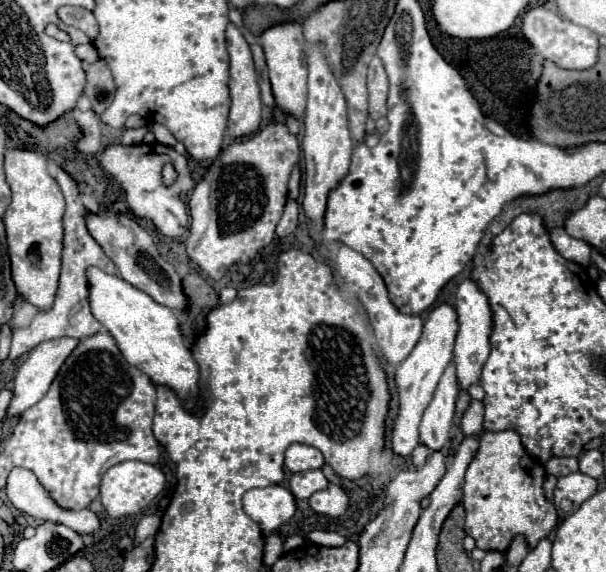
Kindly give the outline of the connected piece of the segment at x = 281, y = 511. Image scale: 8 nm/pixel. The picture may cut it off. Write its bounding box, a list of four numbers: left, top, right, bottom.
[244,484,296,536]

